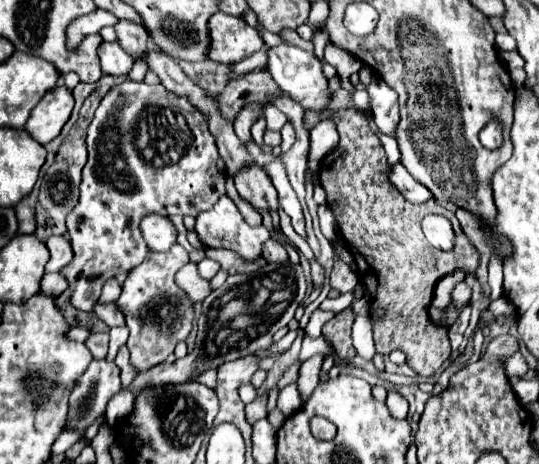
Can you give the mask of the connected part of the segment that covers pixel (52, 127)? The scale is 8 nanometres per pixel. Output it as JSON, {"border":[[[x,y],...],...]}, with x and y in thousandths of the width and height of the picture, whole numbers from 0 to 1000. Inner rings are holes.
{"border":[[[106,185],[98,194],[91,194],[76,211],[76,220],[61,233],[61,241],[46,267],[46,280],[72,310],[87,310],[109,293],[113,276],[121,272],[121,263],[132,250],[132,237],[135,237],[132,194],[124,194],[121,185]]]}

